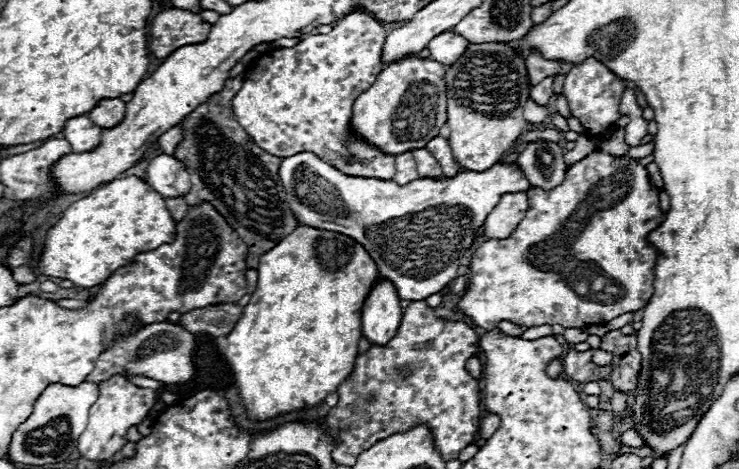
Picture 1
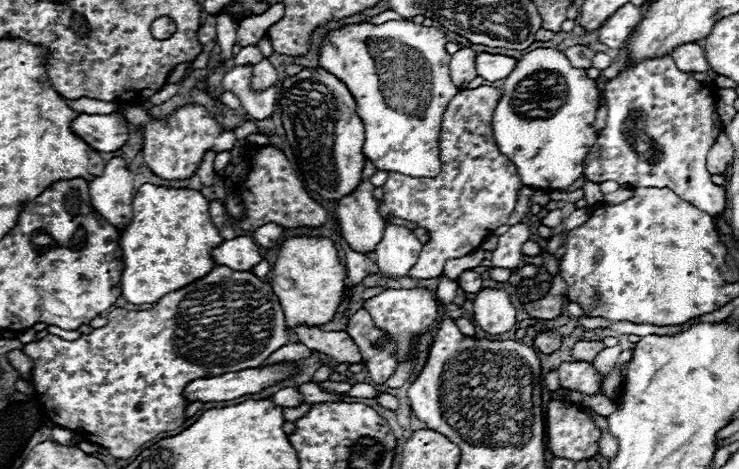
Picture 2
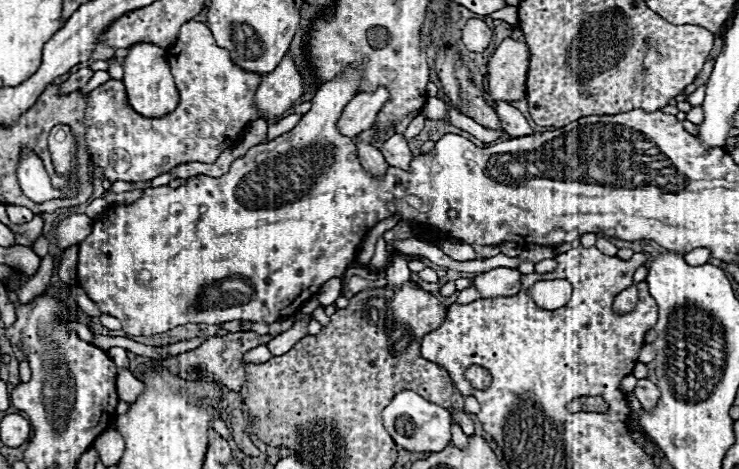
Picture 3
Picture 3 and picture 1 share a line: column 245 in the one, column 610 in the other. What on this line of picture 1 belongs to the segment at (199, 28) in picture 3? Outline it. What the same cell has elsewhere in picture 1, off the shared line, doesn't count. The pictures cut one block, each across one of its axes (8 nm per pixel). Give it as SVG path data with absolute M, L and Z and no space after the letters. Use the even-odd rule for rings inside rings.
M588 58L580 64L574 64L564 80L564 94L568 98L568 106L572 114L582 122L588 134L602 138L622 116L620 116L620 96L626 90L626 80L618 78L610 68L606 68L600 60Z

